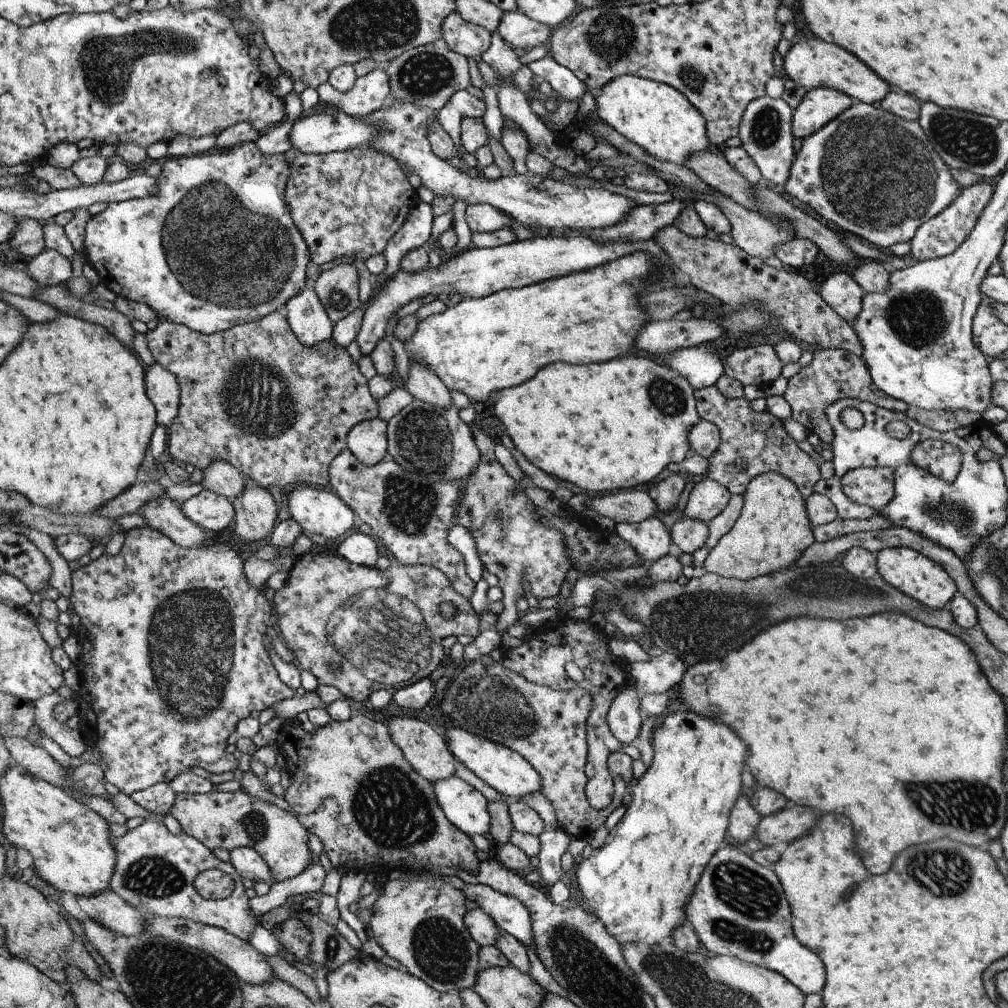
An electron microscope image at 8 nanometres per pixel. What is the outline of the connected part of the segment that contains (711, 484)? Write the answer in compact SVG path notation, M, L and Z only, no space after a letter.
M712 479L702 480L694 485L683 510L683 517L710 523L727 506L731 492L725 486Z

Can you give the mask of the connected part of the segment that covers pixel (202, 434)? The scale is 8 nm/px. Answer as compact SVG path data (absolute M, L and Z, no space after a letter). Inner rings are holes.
M281 310L271 312L262 319L236 325L228 330L205 335L188 328L187 325L160 320L154 330L145 330L146 342L156 363L174 373L182 388L182 406L178 416L166 427L168 452L174 460L183 464L193 464L204 470L215 461L224 461L237 468L243 476L250 477L264 488L279 486L280 489L288 484L307 484L315 487L330 484L330 466L336 456L347 446L350 432L359 423L375 419L379 416L377 400L371 395L370 382L360 372L359 363L354 362L346 348L338 344L333 338L306 346L292 330L290 321Z

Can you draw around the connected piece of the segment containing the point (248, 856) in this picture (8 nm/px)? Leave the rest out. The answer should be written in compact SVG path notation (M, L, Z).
M238 847L230 852L230 864L234 865L243 878L250 878L254 882L276 883L269 864L260 856L256 849Z

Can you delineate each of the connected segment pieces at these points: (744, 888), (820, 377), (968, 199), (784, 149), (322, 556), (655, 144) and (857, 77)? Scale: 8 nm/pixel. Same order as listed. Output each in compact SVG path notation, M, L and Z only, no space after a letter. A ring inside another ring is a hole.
M730 842L730 848L722 846L715 852L714 858L708 862L708 868L704 868L702 878L696 884L696 892L688 904L688 920L694 924L694 930L708 952L730 955L779 972L805 995L815 992L820 994L824 988L827 975L824 963L794 936L791 908L777 874L754 862L749 852L741 846Z
M822 349L813 352L810 364L802 367L798 374L789 379L783 397L791 406L791 418L807 428L808 434L817 434L819 440L830 444L835 438L834 430L825 415L825 408L843 398L868 401L889 411L905 413L909 407L903 400L888 396L871 379L867 364L862 356L848 349Z
M983 180L963 187L960 194L942 212L939 212L935 217L927 220L924 224L921 224L920 228L916 229L914 238L909 242L911 248L909 257L916 262L948 257L968 238L982 211L988 206L993 196L994 189Z
M767 94L754 99L744 109L739 134L741 147L754 160L764 180L782 186L789 179L794 160L794 136L792 132L793 108L782 98L769 97Z
M337 552L326 553L303 553L297 555L293 566L290 570L288 582L285 588L276 591L274 596L274 608L277 612L277 632L286 640L286 645L292 650L295 660L294 663L301 671L310 671L316 676L320 685L330 685L336 687L345 698L352 698L356 702L364 702L369 700L368 696L376 690L384 688L389 691L395 691L397 688L402 688L419 680L430 677L430 674L441 666L446 650L442 647L442 640L448 636L473 636L477 637L482 631L490 629L492 626L487 622L479 619L479 614L474 611L470 604L470 599L462 596L456 589L451 586L450 579L435 566L432 565L410 565L404 566L398 562L392 564L385 570L380 570L374 567L360 566L356 563L351 563L344 557L340 556ZM442 602L452 602L459 610L458 616L451 622L444 620L441 616L438 607ZM329 665L339 665L338 672L334 672Z
M622 75L601 86L595 93L597 116L662 162L685 165L692 153L708 148L706 119L672 86L636 75Z
M810 38L790 47L788 54L783 58L783 76L790 78L804 88L815 89L830 87L839 90L854 100L868 103L881 102L891 91L890 85L868 68L856 55L834 43L827 43L820 38Z

